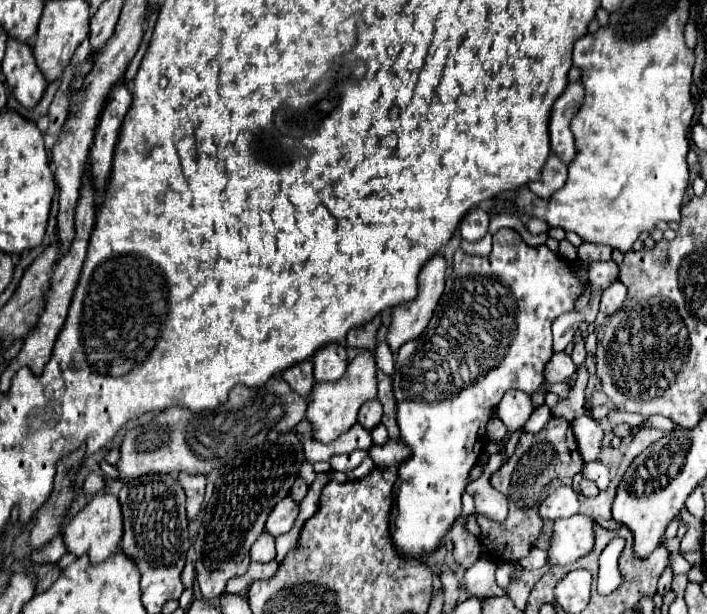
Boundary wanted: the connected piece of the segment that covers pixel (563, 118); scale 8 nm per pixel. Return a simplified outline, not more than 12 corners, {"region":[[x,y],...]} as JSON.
{"region":[[581,81],[567,85],[549,121],[551,151],[569,165],[575,155],[571,119],[585,101]]}

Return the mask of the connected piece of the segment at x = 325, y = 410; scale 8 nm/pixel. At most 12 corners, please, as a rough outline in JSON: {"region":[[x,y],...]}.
{"region":[[371,351],[339,383],[315,383],[307,407],[313,439],[335,441],[377,399]]}

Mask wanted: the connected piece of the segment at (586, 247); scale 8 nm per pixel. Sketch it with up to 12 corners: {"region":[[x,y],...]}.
{"region":[[583,241],[577,255],[583,263],[607,261],[609,245]]}

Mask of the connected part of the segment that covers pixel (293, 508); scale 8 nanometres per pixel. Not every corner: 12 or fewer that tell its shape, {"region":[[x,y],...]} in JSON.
{"region":[[289,495],[271,511],[265,531],[273,537],[289,533],[299,503]]}

